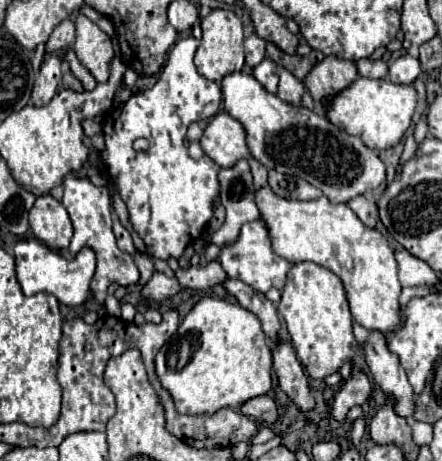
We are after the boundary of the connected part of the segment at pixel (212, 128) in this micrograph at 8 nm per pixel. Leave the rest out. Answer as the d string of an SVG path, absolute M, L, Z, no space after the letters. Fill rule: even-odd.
M219 112L213 116L213 120L203 130L199 144L203 152L221 168L229 168L249 154L243 126L227 112Z

